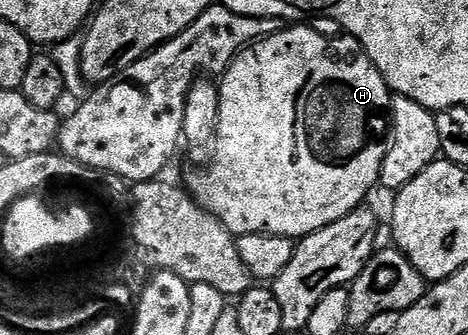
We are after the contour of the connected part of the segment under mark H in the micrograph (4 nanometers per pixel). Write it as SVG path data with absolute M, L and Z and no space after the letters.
M292 24L282 28L276 34L259 39L251 46L240 51L228 69L222 75L220 87L220 119L216 129L216 146L212 157L192 179L186 183L193 198L204 209L209 210L224 227L233 234L284 234L287 238L299 240L307 234L318 232L338 220L342 220L352 211L361 209L364 197L380 180L380 165L388 151L390 141L390 111L392 109L393 91L388 89L386 80L378 72L375 64L360 49L360 43L351 36L340 36L337 42L328 42L324 34L311 30L304 24Z

